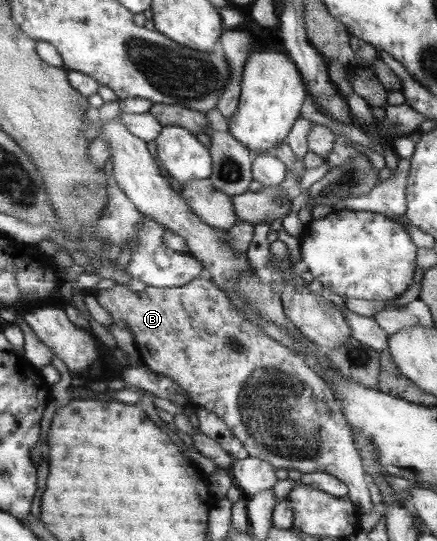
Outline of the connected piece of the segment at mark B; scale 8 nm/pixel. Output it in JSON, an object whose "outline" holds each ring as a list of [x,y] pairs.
{"outline":[[[203,269],[200,275],[194,277],[192,281],[175,288],[153,288],[145,286],[142,291],[131,291],[128,287],[115,282],[113,287],[107,289],[93,289],[91,292],[95,297],[98,305],[110,315],[113,323],[124,321],[128,331],[132,335],[132,341],[139,355],[140,363],[144,364],[150,371],[163,375],[173,381],[182,390],[186,391],[188,400],[192,402],[193,407],[206,409],[210,413],[214,413],[226,426],[232,431],[233,436],[237,437],[245,450],[248,451],[248,456],[268,463],[275,470],[296,470],[301,474],[322,472],[334,476],[338,481],[341,481],[347,487],[347,496],[350,501],[353,501],[362,513],[372,510],[372,504],[368,495],[368,490],[364,484],[364,464],[361,460],[361,453],[358,450],[356,442],[353,440],[352,430],[349,428],[345,417],[342,414],[341,407],[338,405],[337,399],[334,397],[333,389],[327,384],[325,379],[322,379],[321,374],[314,369],[314,366],[309,365],[304,358],[295,354],[293,350],[289,350],[281,343],[274,341],[268,337],[259,327],[248,319],[245,314],[236,309],[227,295],[209,279],[208,273]]]}

